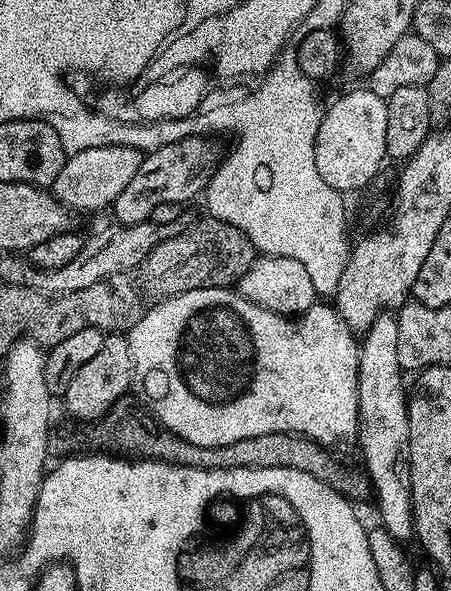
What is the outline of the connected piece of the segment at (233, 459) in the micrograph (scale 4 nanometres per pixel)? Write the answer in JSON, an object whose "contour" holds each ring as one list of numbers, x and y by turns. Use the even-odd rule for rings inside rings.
{"contour":[[127,397,117,400,101,418,91,420,67,420,61,426,53,425,48,431,48,452,53,459,63,460,82,454,103,452,113,456,127,456,133,460,165,462,182,468,199,470,233,470,234,468,298,468,298,472,310,472,318,480,333,486,349,500,369,497,370,483,359,469,343,470,329,451,303,434,268,432,266,436,246,436,246,440,234,440,234,444,203,446,190,444,174,432,161,428,156,415,143,405,131,406]]}

